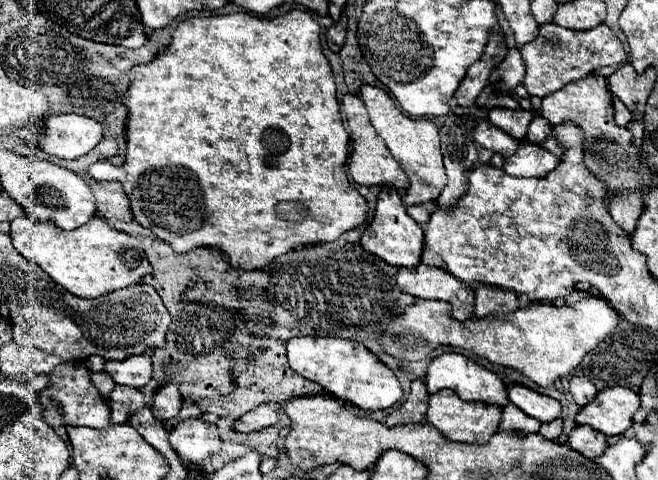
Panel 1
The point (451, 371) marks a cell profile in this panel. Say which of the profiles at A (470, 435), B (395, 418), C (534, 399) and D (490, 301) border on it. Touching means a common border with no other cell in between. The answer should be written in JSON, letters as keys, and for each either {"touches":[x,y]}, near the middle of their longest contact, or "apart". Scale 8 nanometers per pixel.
{"A":{"touches":[467,400]},"B":{"touches":[426,386]},"C":{"touches":[507,394]},"D":"apart"}

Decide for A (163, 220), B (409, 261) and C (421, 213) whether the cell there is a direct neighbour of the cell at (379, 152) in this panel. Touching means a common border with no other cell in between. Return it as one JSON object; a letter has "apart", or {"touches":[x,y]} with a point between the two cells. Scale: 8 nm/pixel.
{"A":{"touches":[344,123]},"B":{"touches":[391,186]},"C":"apart"}

